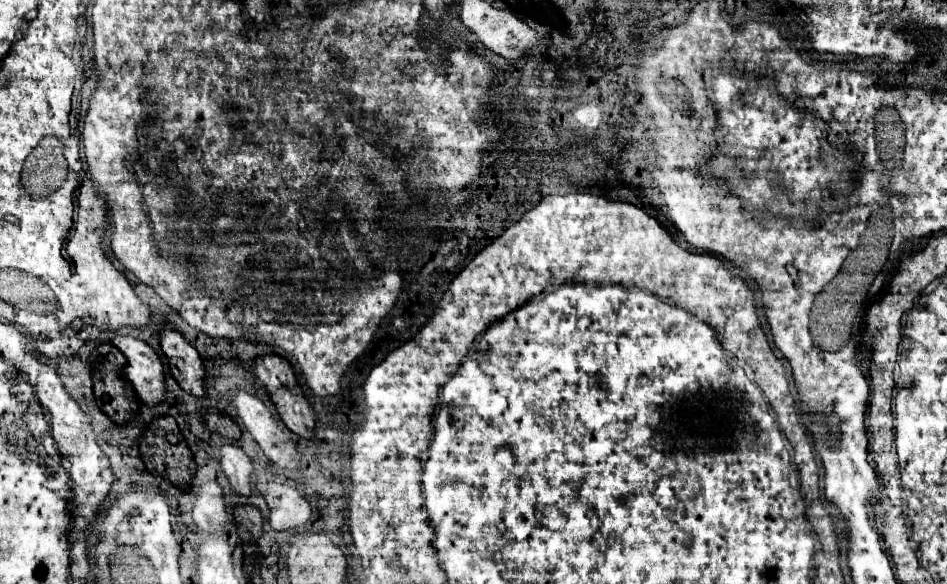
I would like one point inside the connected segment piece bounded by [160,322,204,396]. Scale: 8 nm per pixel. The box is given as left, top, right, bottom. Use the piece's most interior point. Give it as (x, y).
(183, 360)

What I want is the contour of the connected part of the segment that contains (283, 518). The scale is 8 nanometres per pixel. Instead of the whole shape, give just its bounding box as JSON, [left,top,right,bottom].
[256,482,310,530]

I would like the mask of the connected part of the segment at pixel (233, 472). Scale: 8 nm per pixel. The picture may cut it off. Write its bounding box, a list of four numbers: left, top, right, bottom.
[220,444,252,496]

